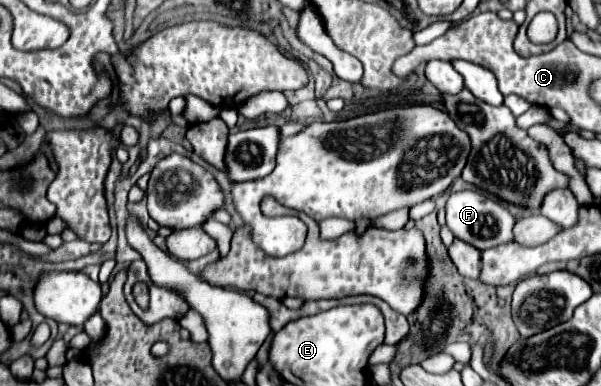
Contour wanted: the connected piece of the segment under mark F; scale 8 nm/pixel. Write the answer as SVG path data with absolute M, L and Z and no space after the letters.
M458 191L458 193L452 193L448 197L448 203L446 203L446 225L450 227L450 231L474 245L474 247L496 247L496 245L502 245L502 243L510 243L514 241L514 223L516 219L512 217L512 213L506 209L506 205L502 201L498 201L496 197L486 197L482 193L476 193L476 191Z

